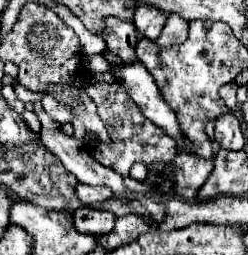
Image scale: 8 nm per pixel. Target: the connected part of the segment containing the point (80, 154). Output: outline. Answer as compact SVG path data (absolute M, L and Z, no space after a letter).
M34 103L34 113L38 115L40 125L42 125L42 129L40 129L40 139L42 139L42 143L46 145L46 149L50 149L54 155L60 157L62 165L64 165L70 173L74 173L74 175L78 177L80 183L88 183L88 185L108 185L108 187L110 187L114 193L118 193L118 195L124 195L124 197L136 197L138 201L144 201L144 207L152 213L152 217L162 219L164 211L160 209L160 203L152 201L150 197L146 197L146 195L142 195L142 193L128 193L122 175L118 175L114 169L108 169L108 167L100 165L100 163L92 157L92 153L88 153L88 149L86 149L86 145L84 145L82 141L78 141L78 139L74 139L74 137L68 137L68 135L64 133L64 129L62 129L62 123L54 121L54 119L42 109L42 103Z

